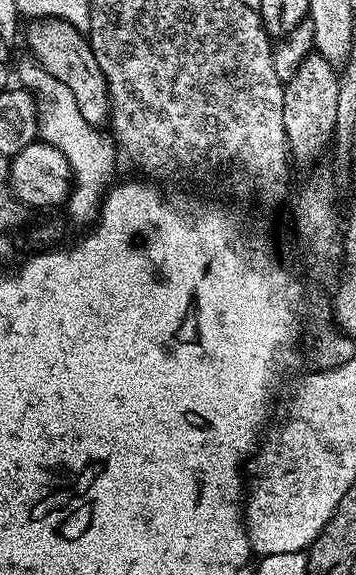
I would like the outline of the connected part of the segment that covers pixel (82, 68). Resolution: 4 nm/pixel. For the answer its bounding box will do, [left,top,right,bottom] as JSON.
[28,20,110,126]

